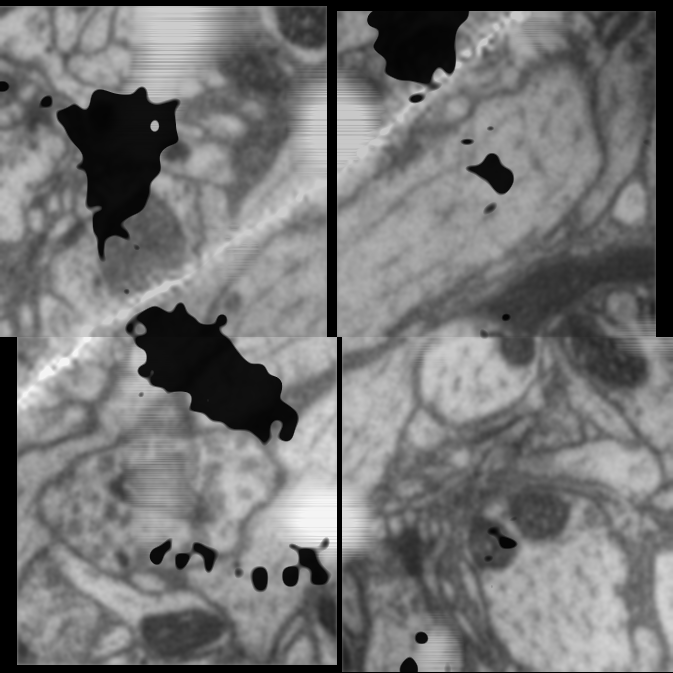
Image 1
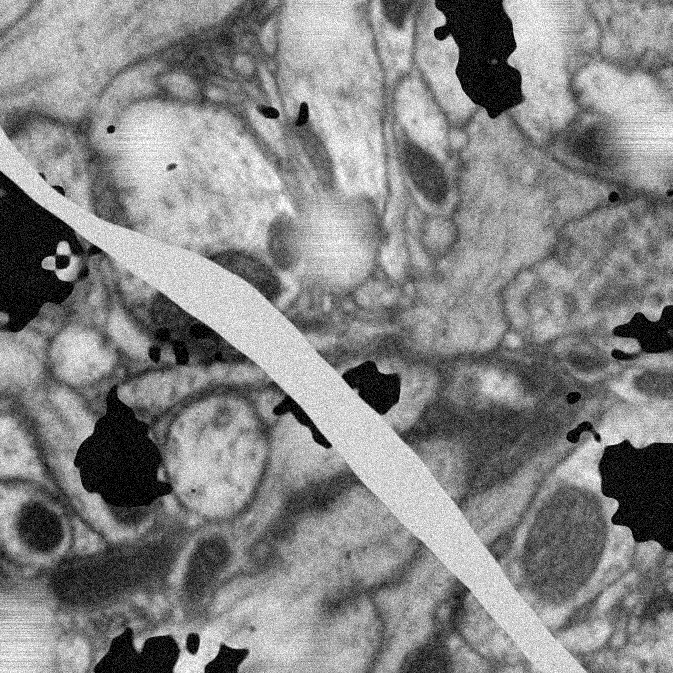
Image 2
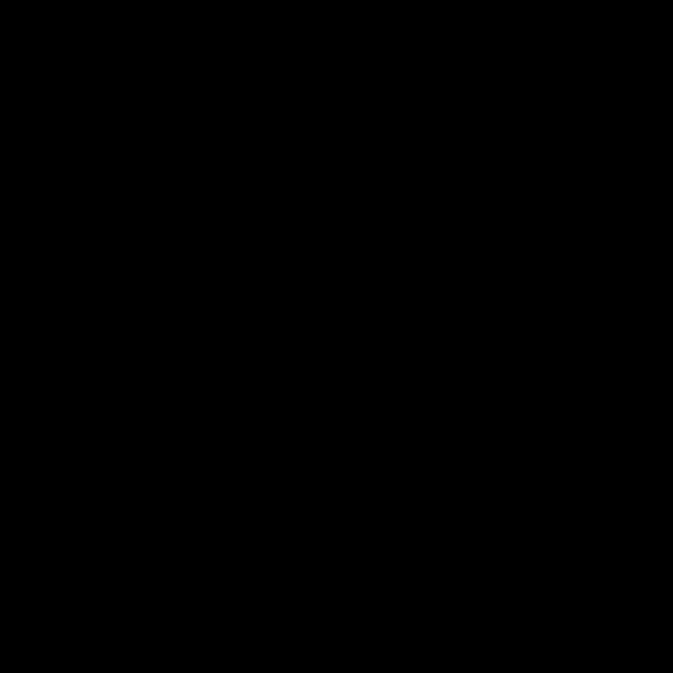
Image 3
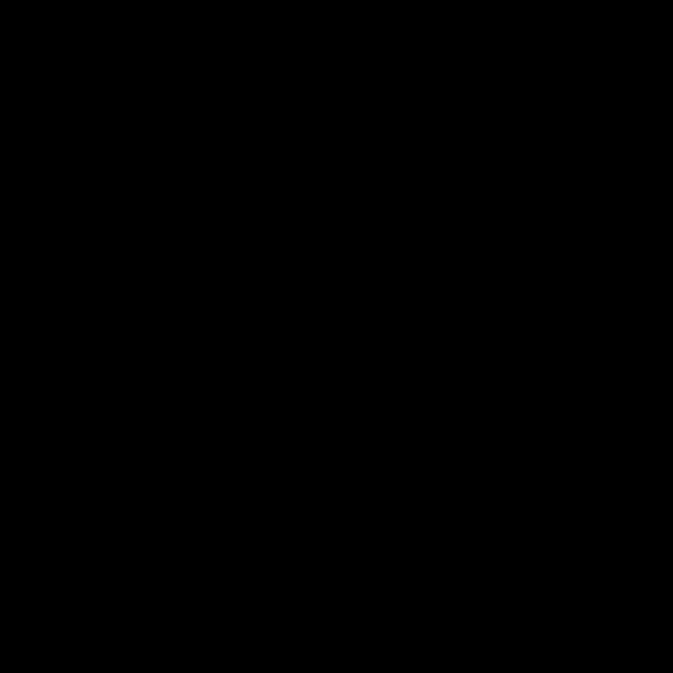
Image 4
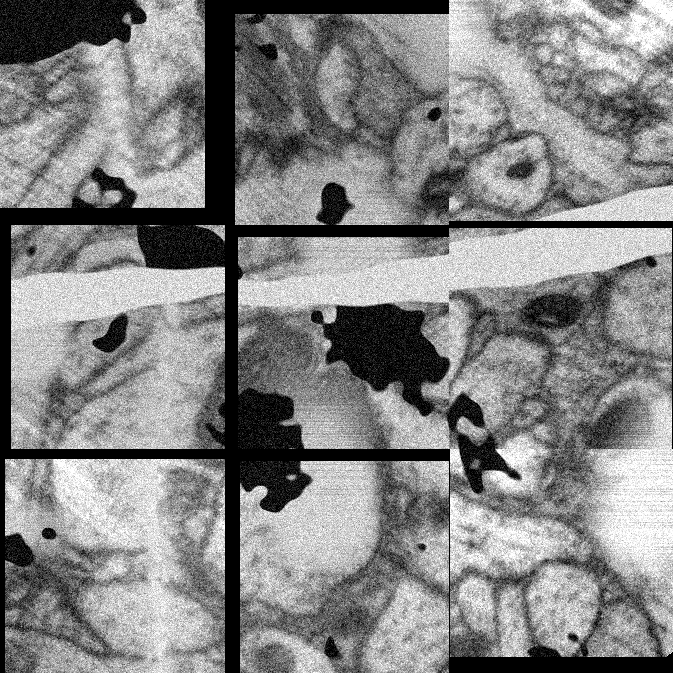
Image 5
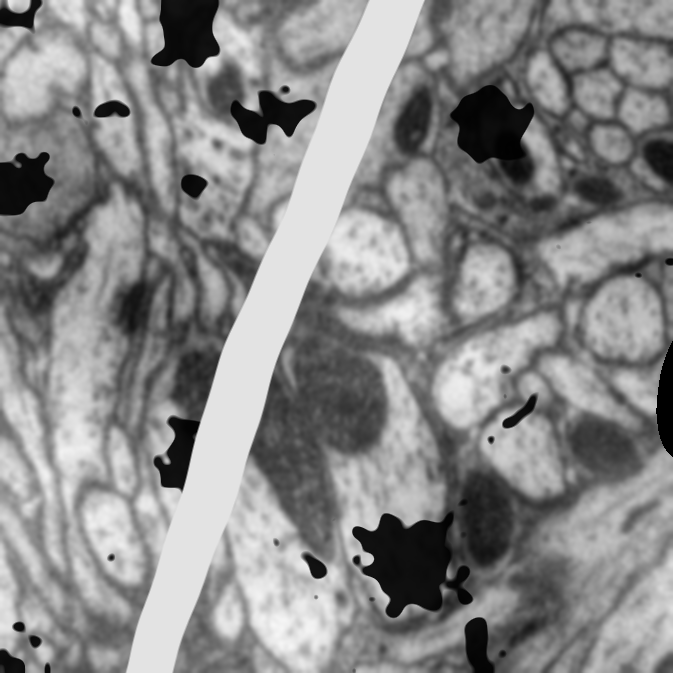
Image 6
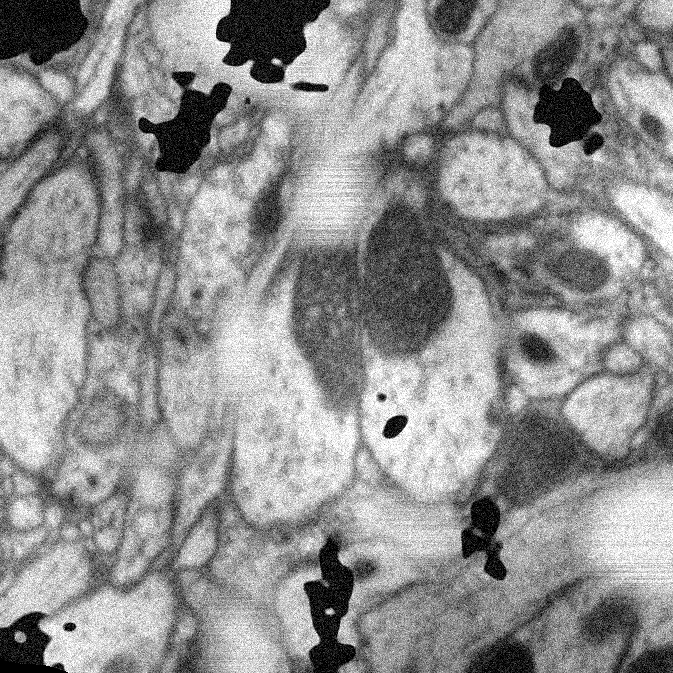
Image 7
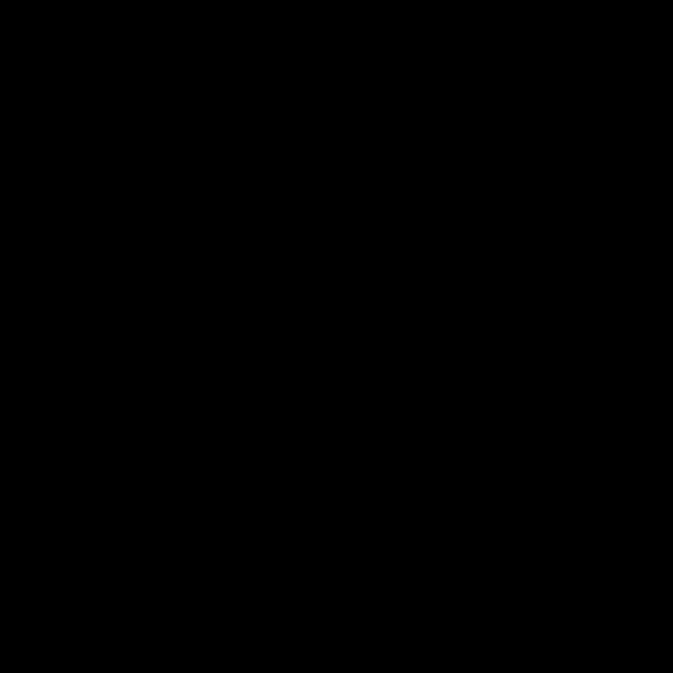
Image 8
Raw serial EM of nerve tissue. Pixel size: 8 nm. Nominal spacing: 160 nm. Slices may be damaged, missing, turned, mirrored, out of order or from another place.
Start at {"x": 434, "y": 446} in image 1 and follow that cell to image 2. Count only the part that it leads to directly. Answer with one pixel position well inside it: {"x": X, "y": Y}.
{"x": 269, "y": 401}

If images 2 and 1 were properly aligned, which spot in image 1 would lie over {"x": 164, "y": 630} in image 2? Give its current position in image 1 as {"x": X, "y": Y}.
{"x": 543, "y": 212}

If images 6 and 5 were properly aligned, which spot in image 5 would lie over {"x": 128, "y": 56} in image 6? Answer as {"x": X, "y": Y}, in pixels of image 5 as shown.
{"x": 500, "y": 87}

